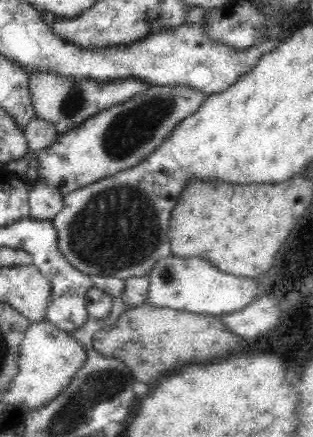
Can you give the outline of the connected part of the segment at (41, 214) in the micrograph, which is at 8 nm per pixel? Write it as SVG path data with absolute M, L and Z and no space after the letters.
M34 180L29 189L29 216L40 221L52 221L63 210L63 197L46 181Z

